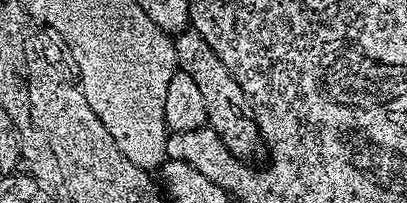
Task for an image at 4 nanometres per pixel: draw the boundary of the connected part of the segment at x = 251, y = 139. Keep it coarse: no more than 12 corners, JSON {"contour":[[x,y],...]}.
{"contour":[[191,27],[175,34],[179,72],[206,125],[241,161],[265,152],[245,92]]}

